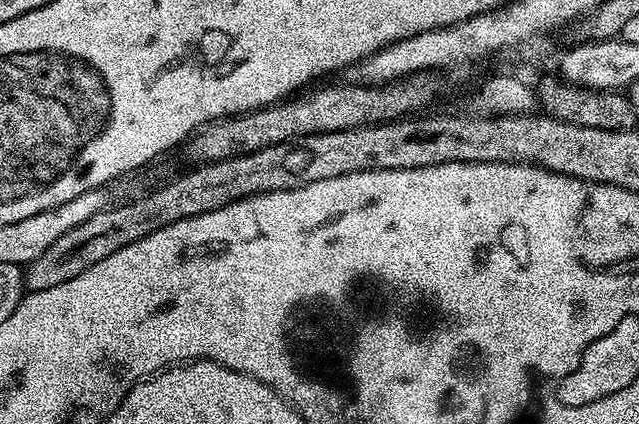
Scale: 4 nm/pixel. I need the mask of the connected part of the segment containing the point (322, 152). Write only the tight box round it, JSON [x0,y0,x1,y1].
[23,129,349,293]

